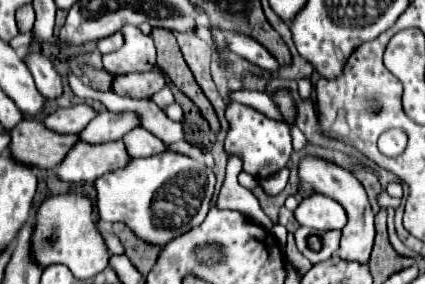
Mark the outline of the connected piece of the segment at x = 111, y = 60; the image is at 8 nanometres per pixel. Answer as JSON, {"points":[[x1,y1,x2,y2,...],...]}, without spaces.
{"points":[[124,26,124,46,116,52,104,56,104,68,112,74,128,72,148,72,158,70,156,66,156,48,150,36,146,36,138,26]]}

